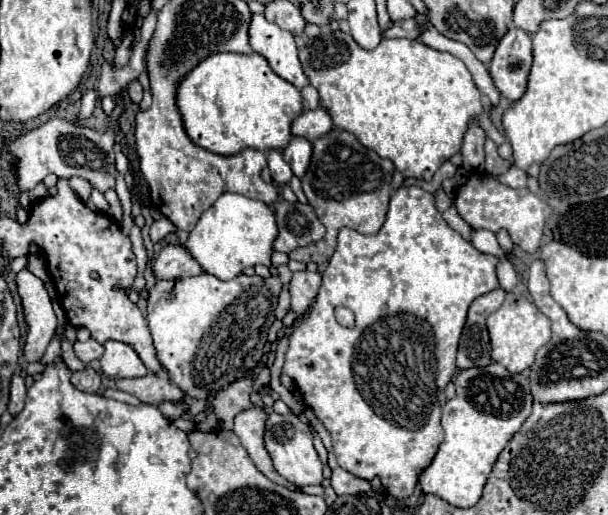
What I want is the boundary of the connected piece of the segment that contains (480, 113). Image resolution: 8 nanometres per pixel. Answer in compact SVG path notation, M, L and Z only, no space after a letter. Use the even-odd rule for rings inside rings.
M325 31L321 37L299 49L299 59L309 83L319 89L321 105L333 117L335 127L357 135L365 147L377 151L381 157L391 159L403 177L431 181L433 173L461 151L461 139L469 127L469 121L473 119L481 125L485 137L493 139L497 145L505 141L505 137L491 123L489 113L481 103L481 91L473 83L469 69L451 53L435 51L411 39L383 39L379 47L367 51L343 31Z

